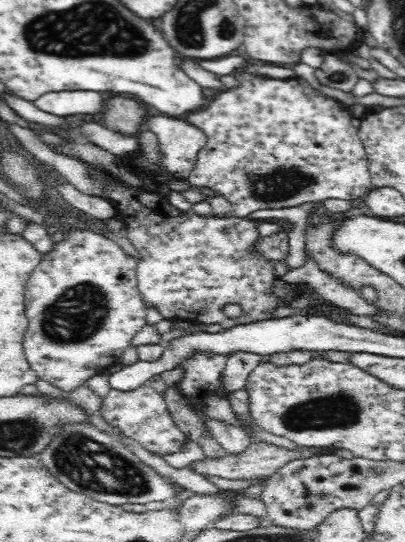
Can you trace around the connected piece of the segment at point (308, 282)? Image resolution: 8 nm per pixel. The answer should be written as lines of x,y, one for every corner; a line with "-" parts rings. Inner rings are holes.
307,259
304,266
288,271
285,280
306,288
310,293
290,302
288,307
279,307
279,310
275,310
275,314
271,314
271,319
299,314
301,309
314,304
318,305
320,302
343,308
345,311
359,316
371,316
376,313
374,306
359,297
354,290
345,288
336,280
331,279
328,274
319,270
319,267
312,260

